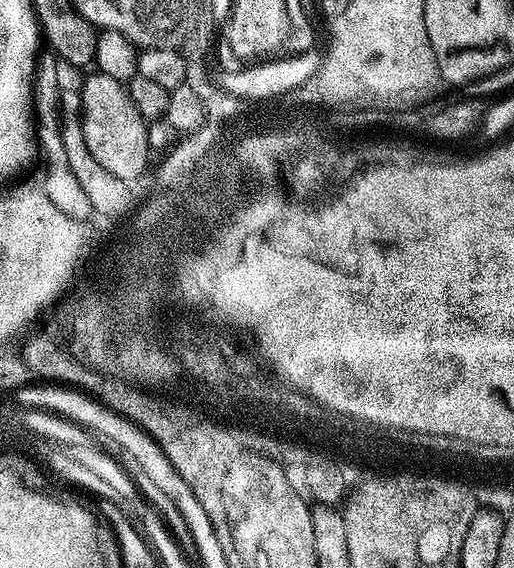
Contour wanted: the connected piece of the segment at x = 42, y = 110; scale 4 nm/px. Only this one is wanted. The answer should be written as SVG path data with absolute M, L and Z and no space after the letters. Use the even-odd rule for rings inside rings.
M47 57L39 59L33 91L36 139L45 166L42 193L63 215L76 221L86 221L93 217L94 211L90 199L86 197L86 192L78 185L74 172L70 172L70 160L66 157L66 144L62 144L62 136L60 135L62 118L58 113L58 107L62 102L62 89L60 90L60 74L56 71L58 62L55 57Z

